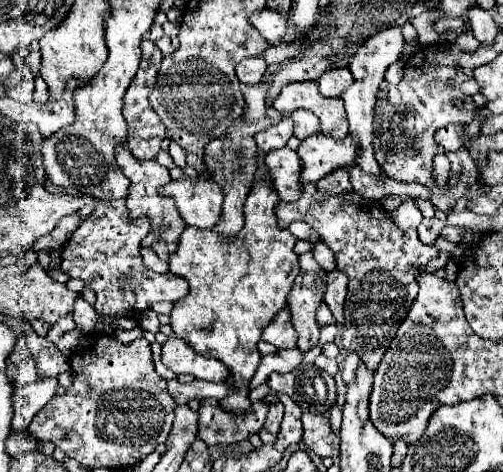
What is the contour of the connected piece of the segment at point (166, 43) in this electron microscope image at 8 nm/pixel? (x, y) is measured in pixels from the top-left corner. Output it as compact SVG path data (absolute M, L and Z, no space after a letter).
M164 36L162 40L158 40L156 44L158 44L158 48L162 50L162 54L164 54L164 56L170 56L170 54L180 46L178 38L168 38L168 36Z

